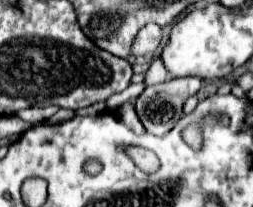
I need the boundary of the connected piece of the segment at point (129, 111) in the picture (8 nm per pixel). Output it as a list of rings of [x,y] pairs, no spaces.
[[[124,103],[118,111],[116,111],[116,115],[118,115],[118,119],[120,119],[126,127],[130,127],[134,133],[138,133],[138,135],[144,133],[144,127],[142,127],[142,123],[140,123],[140,119],[138,119],[132,103]]]

